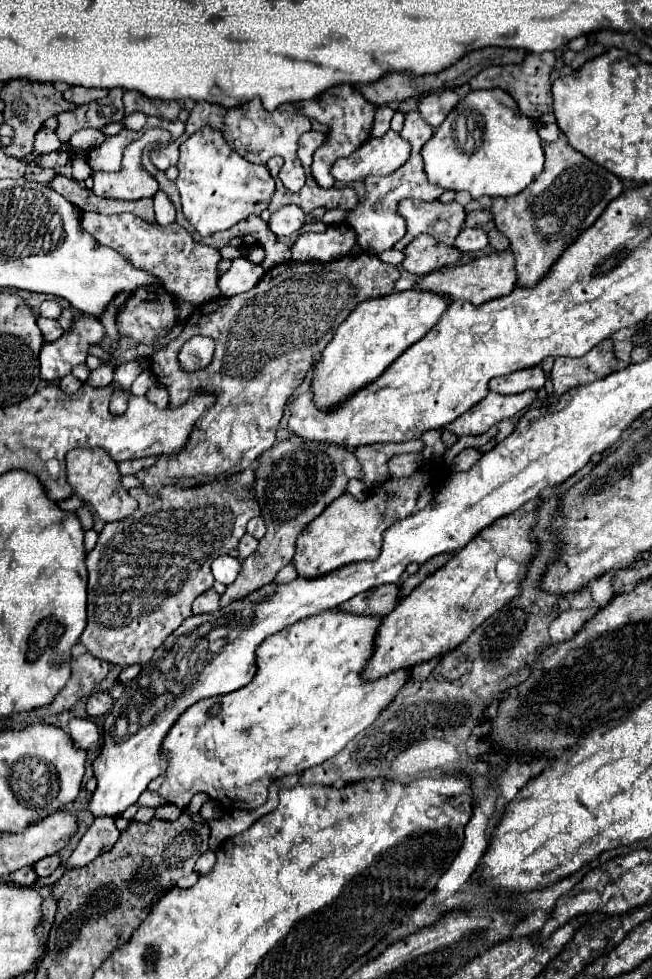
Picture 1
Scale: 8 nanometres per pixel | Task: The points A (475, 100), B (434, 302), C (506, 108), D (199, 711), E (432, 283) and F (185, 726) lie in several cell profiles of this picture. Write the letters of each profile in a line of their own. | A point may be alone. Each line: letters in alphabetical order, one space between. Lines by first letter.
A C
B
D F
E

